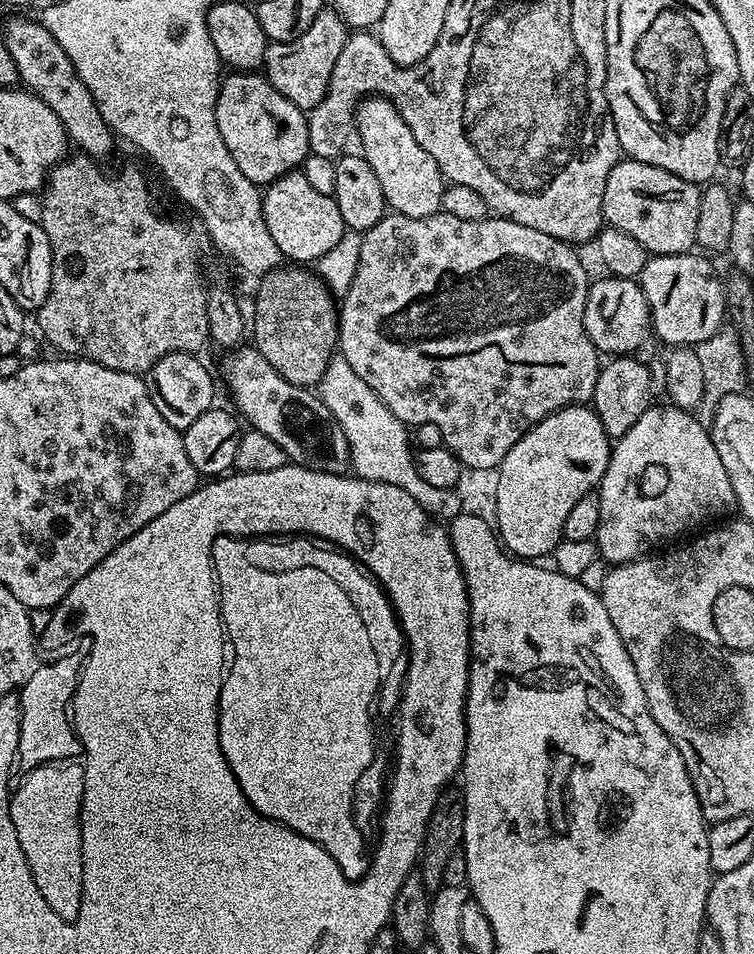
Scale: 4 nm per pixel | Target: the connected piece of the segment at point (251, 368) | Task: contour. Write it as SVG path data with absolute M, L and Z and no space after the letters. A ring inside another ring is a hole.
M255 346L237 347L227 356L224 380L240 407L239 415L245 421L248 419L255 431L266 434L266 438L274 438L291 463L339 476L349 471L352 459L346 434L342 434L342 426L338 426L334 414L330 414L312 388L286 382L286 378L282 378L282 374L278 374L278 370L274 370L266 358L262 358Z

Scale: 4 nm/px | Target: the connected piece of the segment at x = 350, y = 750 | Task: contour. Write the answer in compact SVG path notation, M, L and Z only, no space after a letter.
M219 536L212 544L212 571L218 585L218 611L222 627L230 641L230 663L226 668L218 705L220 709L218 738L222 754L238 786L242 786L242 794L246 794L254 810L325 848L330 858L334 858L334 862L343 870L345 878L359 881L361 877L367 875L372 861L369 848L378 832L378 813L372 808L348 808L350 788L354 778L360 774L360 770L370 758L372 740L384 740L389 745L393 743L393 720L400 707L400 691L404 689L404 675L408 673L406 641L400 630L400 621L396 619L396 611L392 608L392 601L384 593L384 589L351 556L331 547L321 546L308 538Z

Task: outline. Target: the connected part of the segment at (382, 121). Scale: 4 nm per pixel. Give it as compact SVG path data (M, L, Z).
M369 96L367 100L361 100L354 117L355 135L360 135L359 151L370 162L370 167L374 169L374 174L378 178L378 183L382 185L385 205L395 215L406 218L426 218L434 216L442 209L442 198L446 181L444 175L438 170L438 162L418 146L414 134L410 134L410 126L402 119L402 114L384 96Z

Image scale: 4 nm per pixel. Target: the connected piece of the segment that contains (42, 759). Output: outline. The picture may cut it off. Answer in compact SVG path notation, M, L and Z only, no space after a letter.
M60 656L49 664L41 663L30 674L28 681L19 689L20 697L20 741L18 742L19 767L24 770L37 768L51 760L71 760L81 755L80 741L70 719L73 707L72 695L80 681L81 657Z

